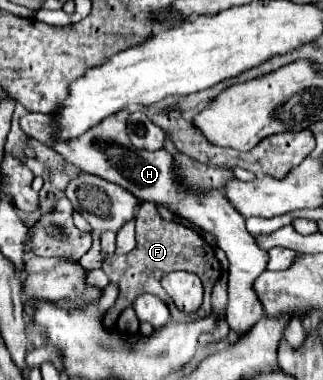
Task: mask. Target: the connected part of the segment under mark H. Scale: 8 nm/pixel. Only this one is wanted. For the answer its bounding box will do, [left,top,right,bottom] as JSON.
[19,110,267,332]

